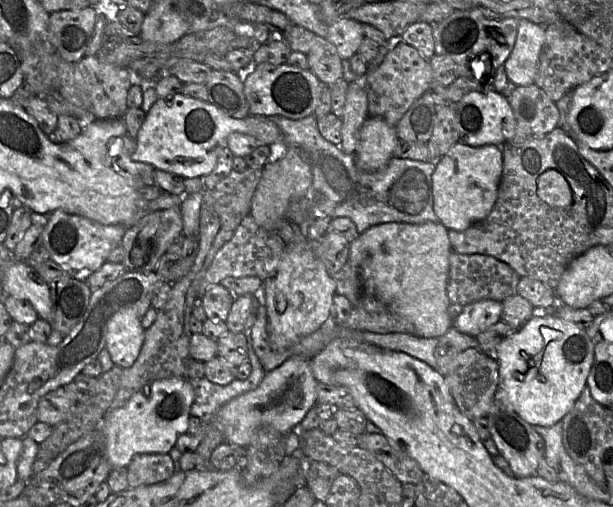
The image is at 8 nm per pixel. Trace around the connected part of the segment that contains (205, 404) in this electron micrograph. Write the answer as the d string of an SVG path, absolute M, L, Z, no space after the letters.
M247 337L248 358L252 372L246 380L236 379L228 385L219 385L207 378L190 380L194 389L195 400L190 410L190 415L208 421L225 404L234 398L254 390L263 381L264 371L256 356L250 337Z

